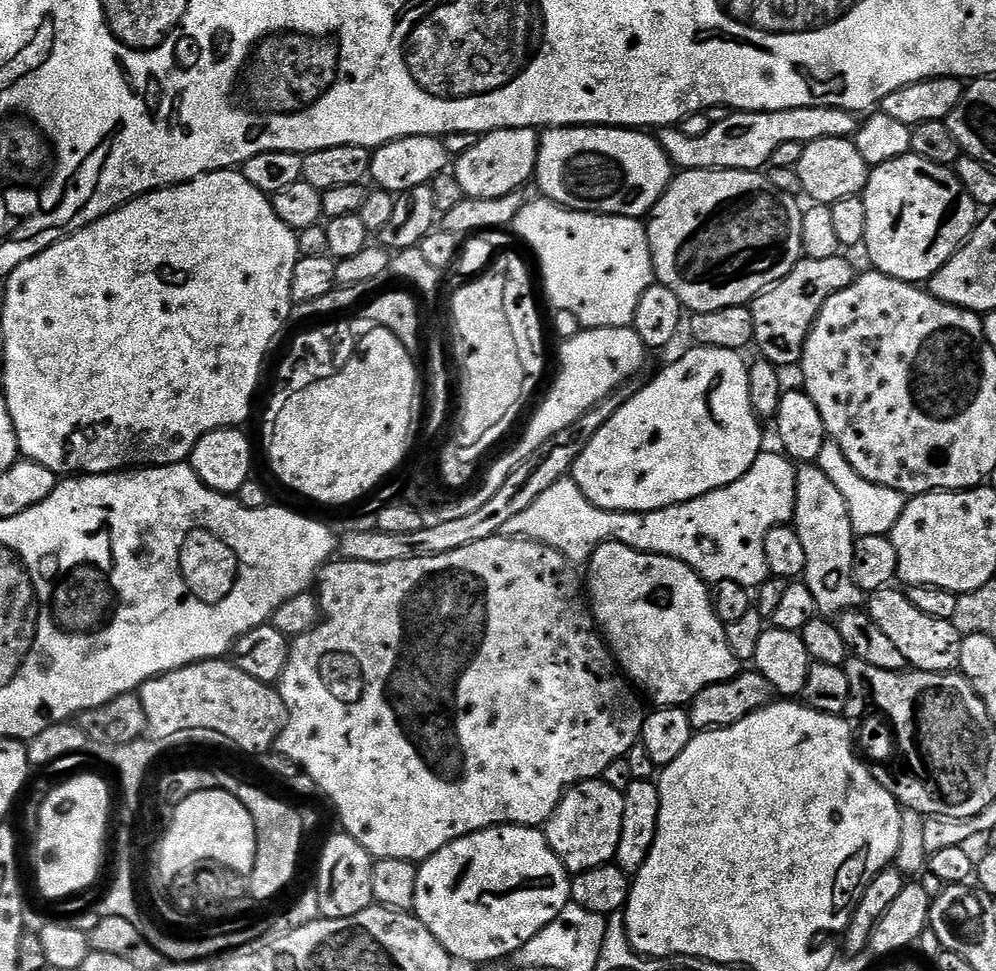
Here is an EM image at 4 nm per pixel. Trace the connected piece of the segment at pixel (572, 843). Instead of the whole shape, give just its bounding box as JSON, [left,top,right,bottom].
[546,779,624,873]

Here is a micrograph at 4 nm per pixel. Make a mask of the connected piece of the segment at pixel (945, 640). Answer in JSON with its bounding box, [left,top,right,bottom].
[866,586,962,673]

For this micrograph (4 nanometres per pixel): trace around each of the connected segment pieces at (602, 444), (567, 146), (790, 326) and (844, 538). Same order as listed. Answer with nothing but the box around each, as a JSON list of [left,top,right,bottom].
[[570,346,765,512],[534,126,674,220],[750,256,857,366],[794,463,866,618]]

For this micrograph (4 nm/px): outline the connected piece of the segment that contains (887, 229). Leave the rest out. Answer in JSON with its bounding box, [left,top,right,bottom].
[862,154,978,285]

